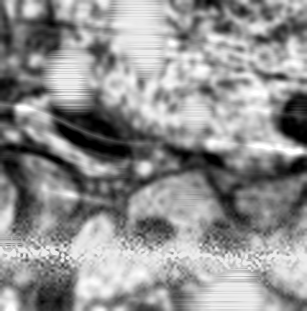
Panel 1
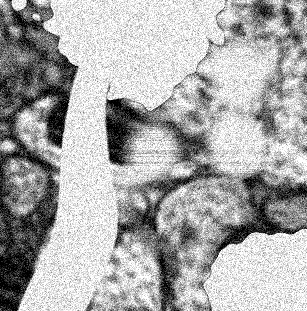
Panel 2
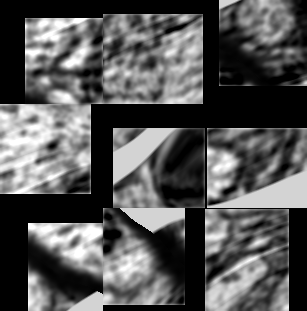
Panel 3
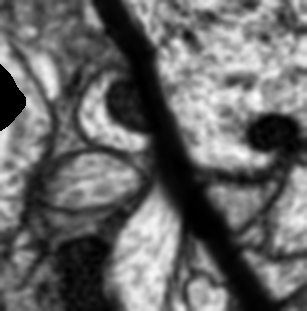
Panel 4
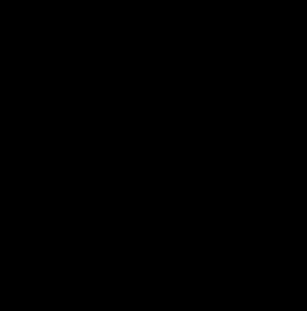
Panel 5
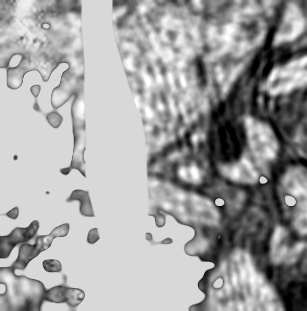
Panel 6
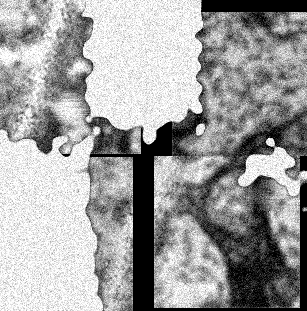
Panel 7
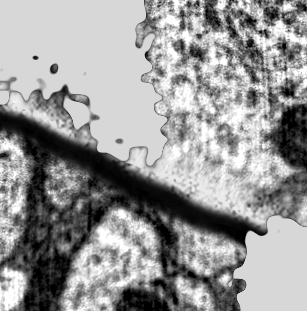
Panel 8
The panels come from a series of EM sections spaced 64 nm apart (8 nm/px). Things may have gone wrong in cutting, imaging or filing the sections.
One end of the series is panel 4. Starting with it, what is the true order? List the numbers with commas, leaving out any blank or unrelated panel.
4, 7, 1, 2, 8, 3, 6

